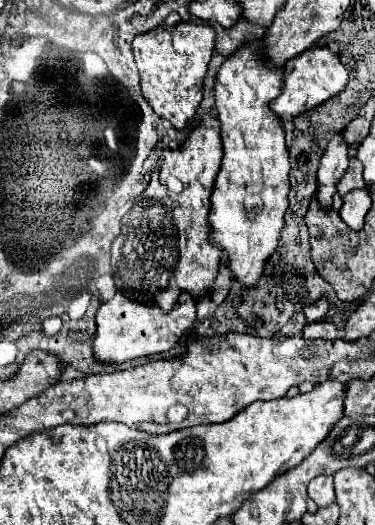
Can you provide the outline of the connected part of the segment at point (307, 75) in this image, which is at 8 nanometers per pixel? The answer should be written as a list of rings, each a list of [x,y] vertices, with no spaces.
[[[312,47],[296,57],[292,57],[286,65],[284,65],[284,85],[282,85],[282,93],[280,97],[276,97],[270,103],[270,109],[280,117],[296,117],[304,111],[310,111],[314,107],[318,107],[320,103],[328,101],[330,97],[338,95],[340,91],[344,91],[348,83],[348,71],[346,67],[340,63],[340,57],[330,53],[326,47]]]

